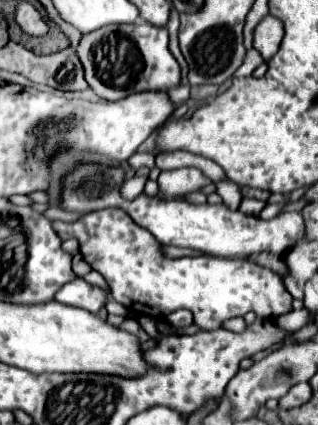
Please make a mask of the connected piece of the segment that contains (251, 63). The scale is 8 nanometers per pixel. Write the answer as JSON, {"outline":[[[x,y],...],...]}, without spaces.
{"outline":[[[250,48],[248,52],[246,52],[246,58],[244,58],[244,62],[242,62],[242,66],[236,70],[236,78],[238,76],[252,76],[252,72],[262,64],[264,60],[262,60],[262,56],[254,50],[254,48]]]}

